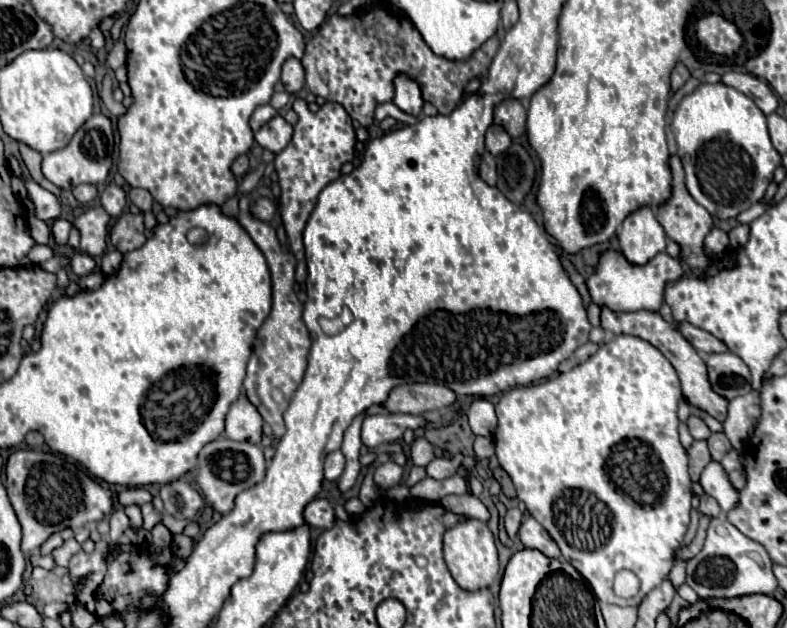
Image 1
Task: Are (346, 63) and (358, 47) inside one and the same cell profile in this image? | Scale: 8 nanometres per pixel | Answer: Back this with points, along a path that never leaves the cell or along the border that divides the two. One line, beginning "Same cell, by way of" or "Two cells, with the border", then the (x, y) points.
Same cell, by way of (357, 66), (365, 66)

